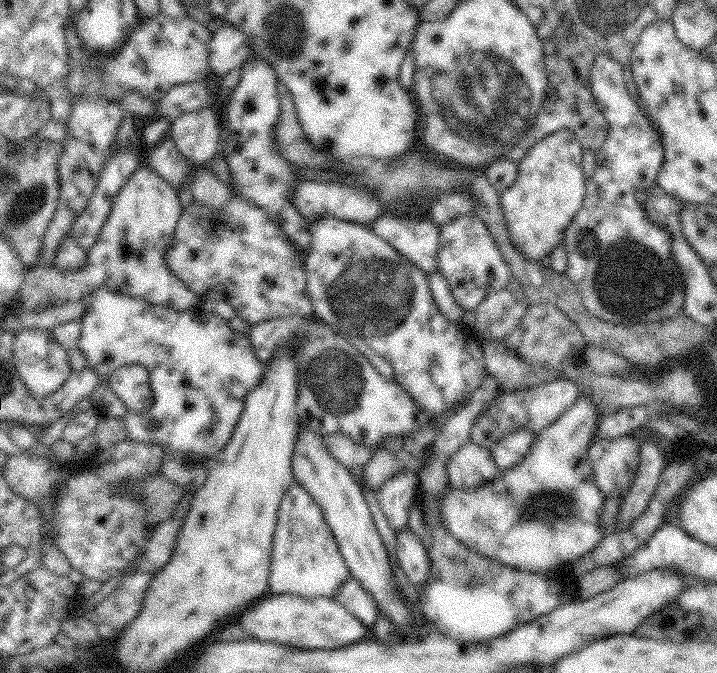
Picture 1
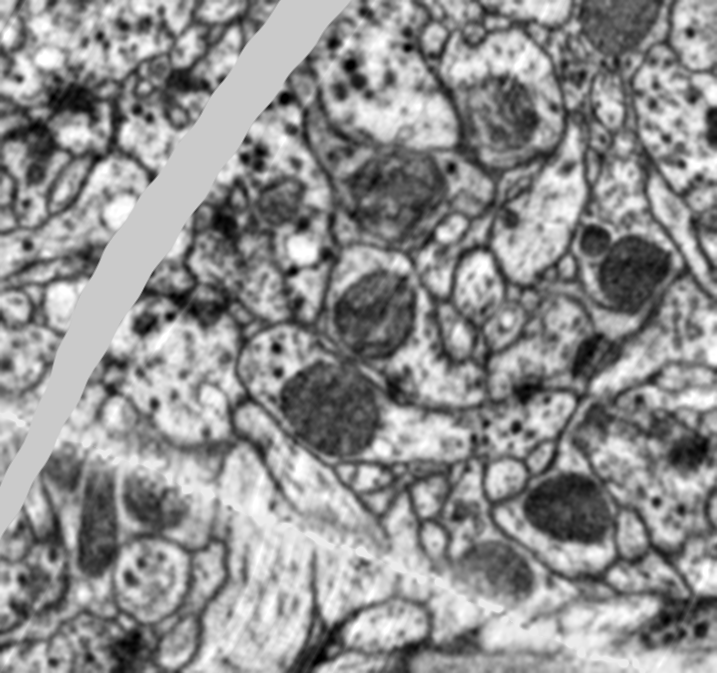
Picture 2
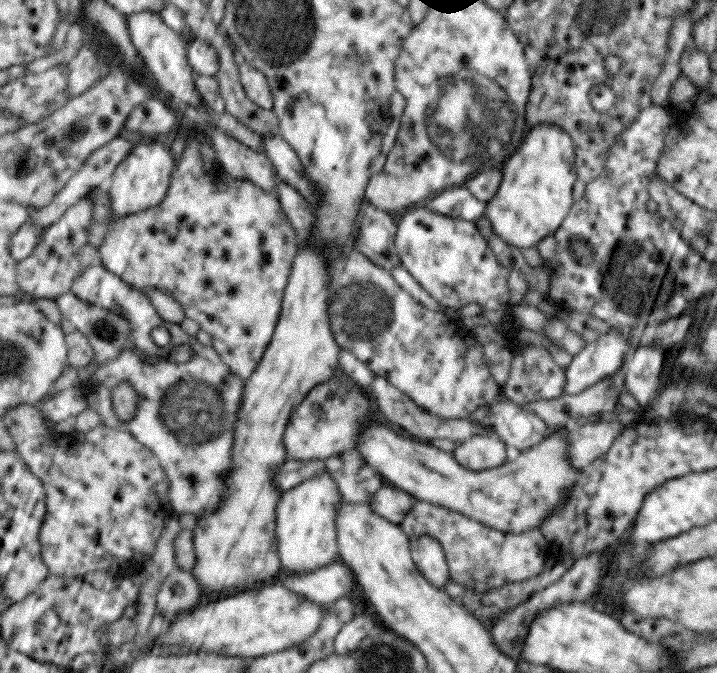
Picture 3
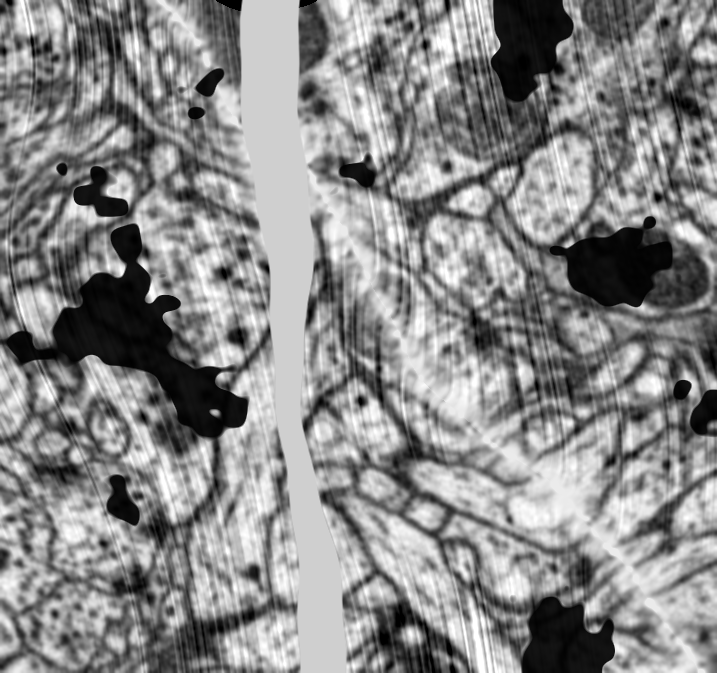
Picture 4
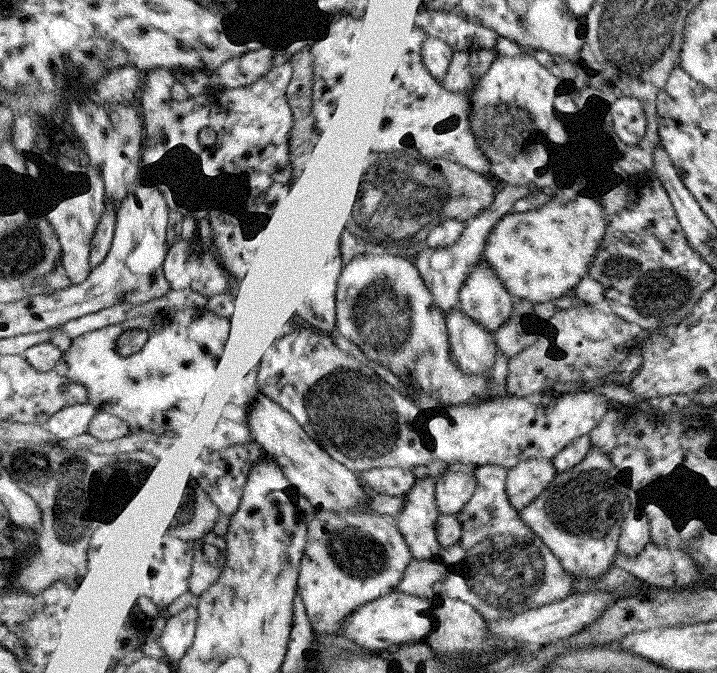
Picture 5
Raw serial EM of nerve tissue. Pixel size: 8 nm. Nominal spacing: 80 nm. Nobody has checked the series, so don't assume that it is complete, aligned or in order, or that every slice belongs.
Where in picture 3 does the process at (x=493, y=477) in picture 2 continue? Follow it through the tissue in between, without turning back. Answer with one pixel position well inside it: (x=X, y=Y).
(x=480, y=453)

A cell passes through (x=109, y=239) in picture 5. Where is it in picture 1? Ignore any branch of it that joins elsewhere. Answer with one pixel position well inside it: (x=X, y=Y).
(x=89, y=227)

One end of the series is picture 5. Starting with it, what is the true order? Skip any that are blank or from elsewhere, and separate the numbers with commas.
5, 2, 1, 4, 3

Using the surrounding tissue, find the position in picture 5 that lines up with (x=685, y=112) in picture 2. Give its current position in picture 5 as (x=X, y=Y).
(x=711, y=135)

